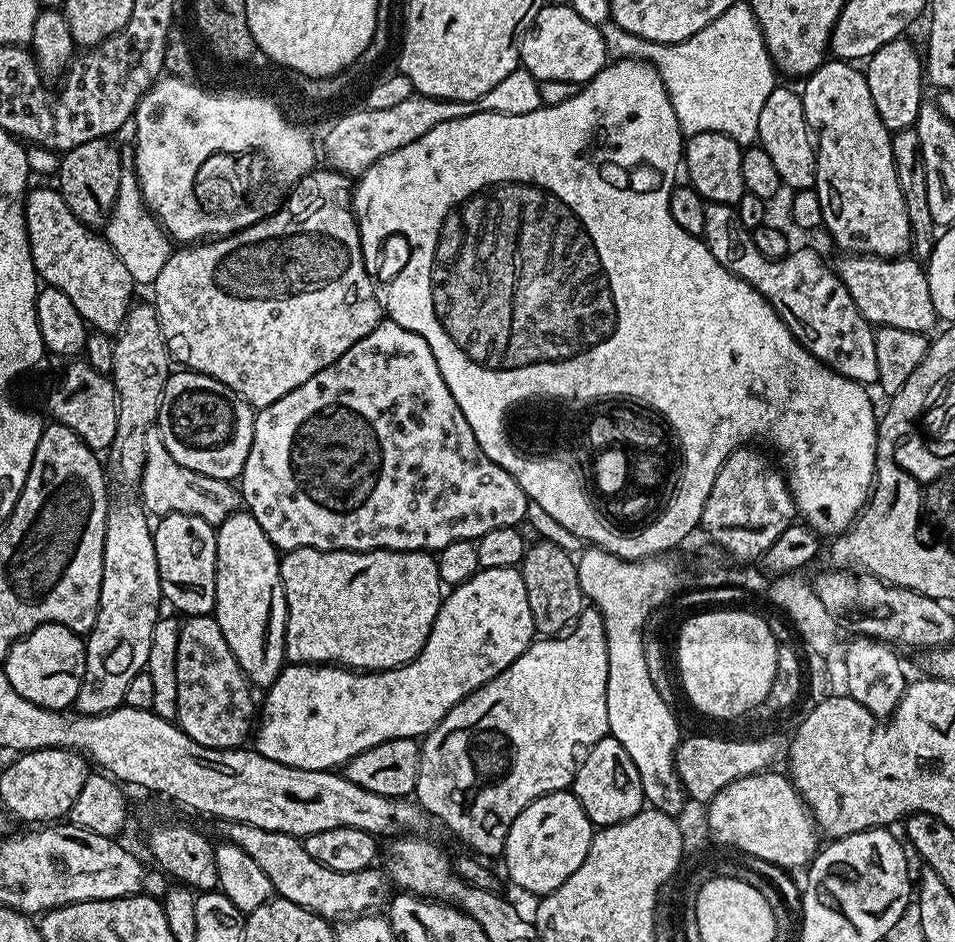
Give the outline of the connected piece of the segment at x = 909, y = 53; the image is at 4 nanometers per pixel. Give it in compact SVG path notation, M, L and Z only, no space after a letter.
M908 38L886 42L886 46L869 56L866 61L866 75L870 98L874 98L874 110L878 110L878 118L882 118L889 133L913 127L920 113L921 103L925 99L926 77L921 53L916 53L915 46Z

